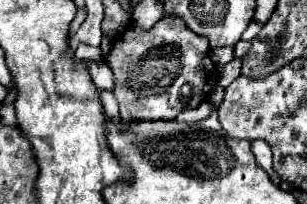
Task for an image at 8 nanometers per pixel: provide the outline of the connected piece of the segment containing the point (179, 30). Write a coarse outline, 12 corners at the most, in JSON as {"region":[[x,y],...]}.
{"region":[[178,18],[128,26],[104,62],[122,120],[174,120],[218,82]]}

